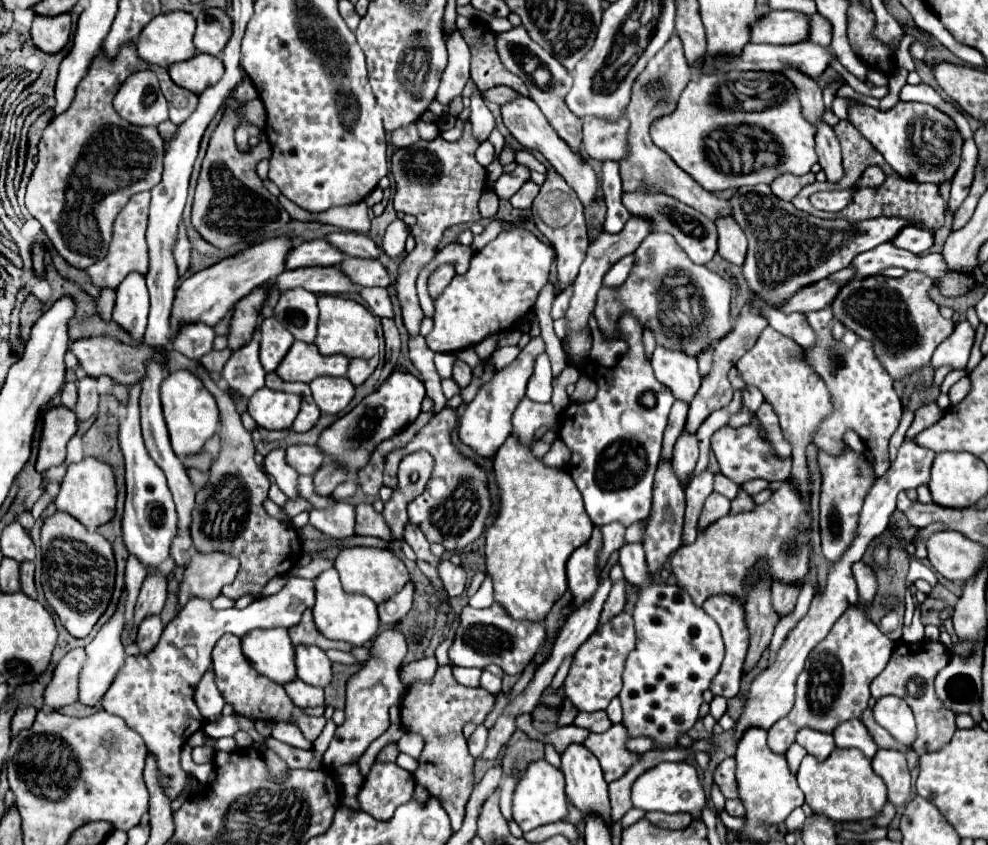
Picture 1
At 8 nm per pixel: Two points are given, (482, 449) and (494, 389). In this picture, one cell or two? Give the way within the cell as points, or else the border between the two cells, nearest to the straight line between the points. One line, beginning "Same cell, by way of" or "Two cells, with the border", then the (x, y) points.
Same cell, by way of (492, 441)

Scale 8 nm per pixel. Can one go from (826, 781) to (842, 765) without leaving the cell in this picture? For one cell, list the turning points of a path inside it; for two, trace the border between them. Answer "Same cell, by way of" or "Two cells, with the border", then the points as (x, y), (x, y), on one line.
Same cell, by way of (833, 774)

